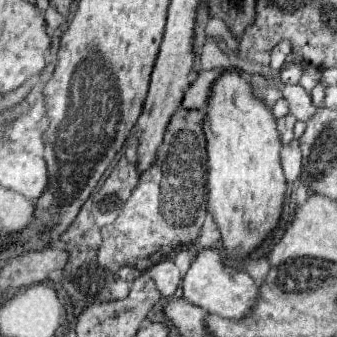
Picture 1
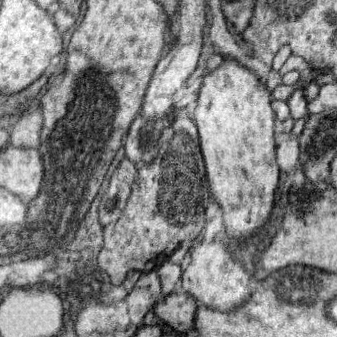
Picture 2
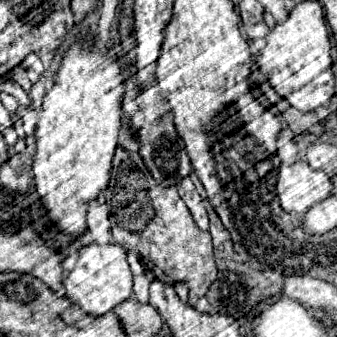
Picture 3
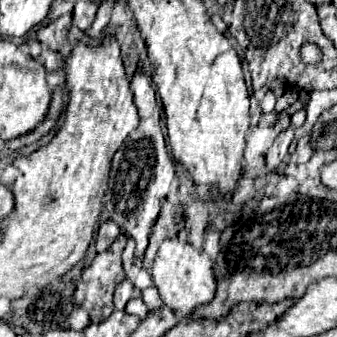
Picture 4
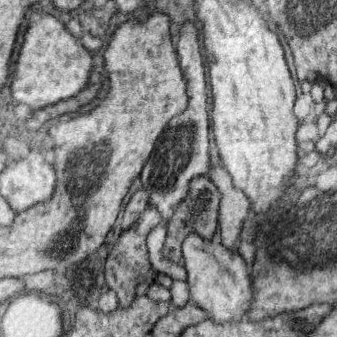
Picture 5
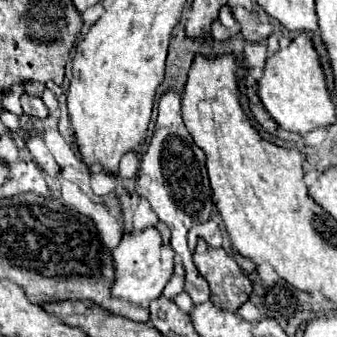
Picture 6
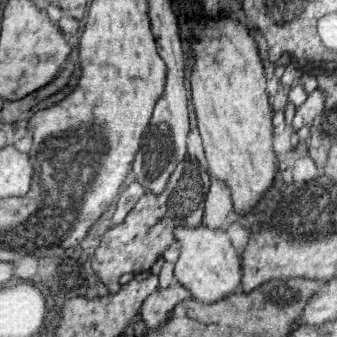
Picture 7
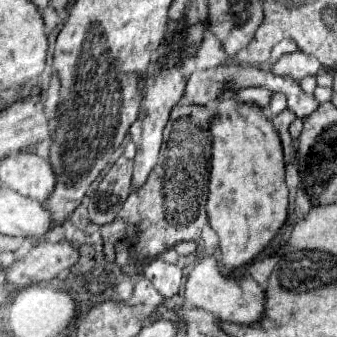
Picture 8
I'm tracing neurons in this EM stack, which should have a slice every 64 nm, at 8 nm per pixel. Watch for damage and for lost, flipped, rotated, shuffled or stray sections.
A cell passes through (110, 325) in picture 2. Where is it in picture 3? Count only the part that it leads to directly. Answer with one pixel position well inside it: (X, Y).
(215, 336)

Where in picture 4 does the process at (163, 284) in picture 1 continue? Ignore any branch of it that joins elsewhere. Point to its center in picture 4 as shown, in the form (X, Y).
(151, 297)

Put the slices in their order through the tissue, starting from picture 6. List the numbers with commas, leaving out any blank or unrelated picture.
6, 4, 5, 7, 3, 2, 1, 8

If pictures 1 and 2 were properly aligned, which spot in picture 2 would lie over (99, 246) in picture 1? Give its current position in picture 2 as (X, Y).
(101, 249)

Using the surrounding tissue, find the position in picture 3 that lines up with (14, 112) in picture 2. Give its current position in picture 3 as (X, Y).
(304, 129)

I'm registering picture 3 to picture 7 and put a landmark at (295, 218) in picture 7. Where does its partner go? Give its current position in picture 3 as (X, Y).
(20, 218)

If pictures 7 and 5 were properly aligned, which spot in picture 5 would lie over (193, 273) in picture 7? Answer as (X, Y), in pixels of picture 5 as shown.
(209, 299)

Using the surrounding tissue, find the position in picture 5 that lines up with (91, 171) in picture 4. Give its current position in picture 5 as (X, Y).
(135, 146)

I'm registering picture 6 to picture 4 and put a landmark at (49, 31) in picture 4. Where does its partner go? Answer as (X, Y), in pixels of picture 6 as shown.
(263, 22)

